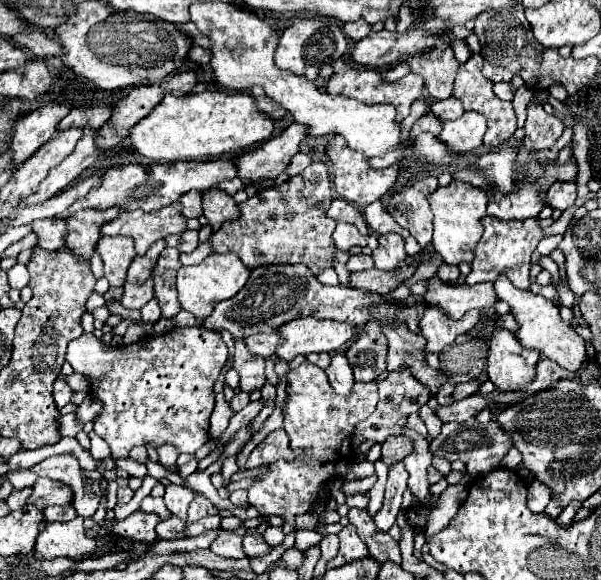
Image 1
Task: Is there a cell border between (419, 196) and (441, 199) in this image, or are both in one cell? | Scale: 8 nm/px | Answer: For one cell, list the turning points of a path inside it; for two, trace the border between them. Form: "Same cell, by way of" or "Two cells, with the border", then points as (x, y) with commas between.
Two cells, with the border (430, 247), (432, 244), (434, 227), (433, 212), (430, 208), (429, 197), (438, 189), (438, 187)

